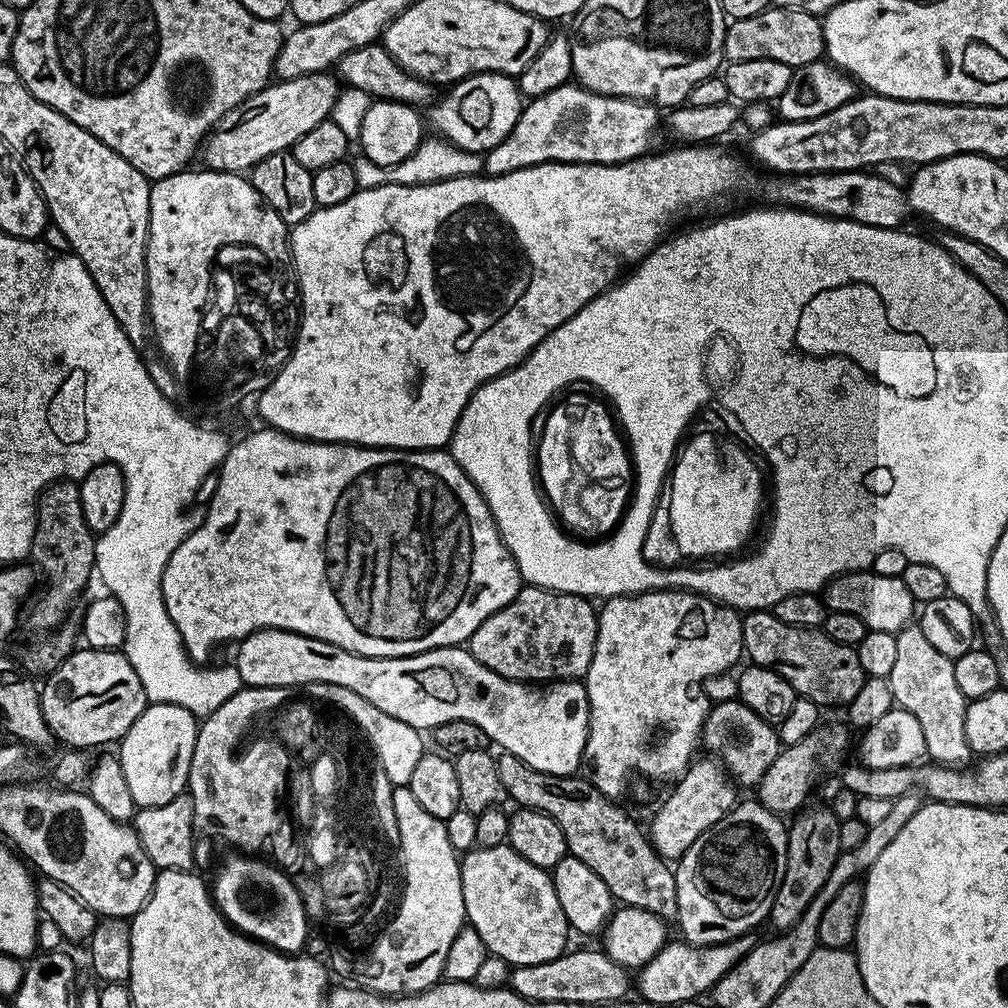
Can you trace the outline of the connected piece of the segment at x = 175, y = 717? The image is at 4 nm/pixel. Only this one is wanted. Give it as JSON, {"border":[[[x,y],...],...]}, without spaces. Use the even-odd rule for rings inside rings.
{"border":[[[149,703],[145,707],[144,713],[134,722],[134,726],[130,726],[128,733],[119,741],[118,759],[121,762],[126,783],[130,786],[130,793],[133,795],[133,802],[137,809],[166,806],[166,802],[170,802],[187,789],[197,731],[197,717],[193,716],[190,710],[173,704]]]}

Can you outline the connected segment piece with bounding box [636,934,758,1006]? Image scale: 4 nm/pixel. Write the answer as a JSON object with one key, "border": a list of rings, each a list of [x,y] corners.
{"border":[[[752,934],[737,936],[722,944],[711,944],[708,947],[698,947],[685,940],[669,941],[639,971],[639,980],[636,980],[641,996],[652,1004],[680,1004],[688,1002],[704,993],[711,991],[726,973],[737,964],[758,943],[757,937]]]}

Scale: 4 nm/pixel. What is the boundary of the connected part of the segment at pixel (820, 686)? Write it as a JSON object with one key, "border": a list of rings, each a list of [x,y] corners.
{"border":[[[768,610],[749,611],[743,617],[743,622],[742,638],[747,659],[752,659],[749,661],[753,665],[769,668],[782,678],[786,678],[786,682],[790,682],[790,686],[796,691],[797,696],[805,696],[807,700],[813,700],[814,703],[821,706],[827,706],[827,704],[846,706],[854,698],[854,694],[858,694],[858,690],[862,690],[866,675],[862,670],[862,665],[858,662],[855,648],[834,642],[823,630],[790,626],[779,620],[777,616],[773,616]]]}

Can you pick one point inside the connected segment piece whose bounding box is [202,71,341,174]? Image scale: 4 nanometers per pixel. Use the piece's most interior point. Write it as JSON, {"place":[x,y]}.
{"place":[273,119]}

